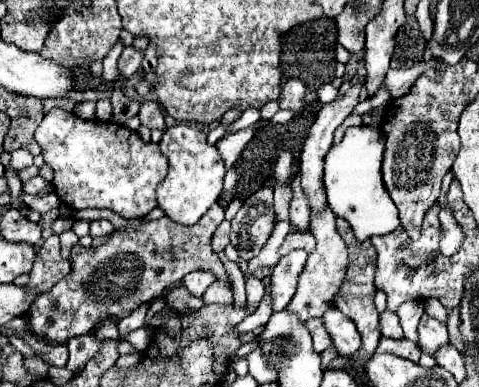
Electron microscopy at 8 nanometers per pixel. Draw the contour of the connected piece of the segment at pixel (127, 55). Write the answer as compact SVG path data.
M126 46L118 58L118 70L124 78L130 78L134 76L134 72L138 72L140 68L140 62L144 58L144 52L132 48L132 46Z

